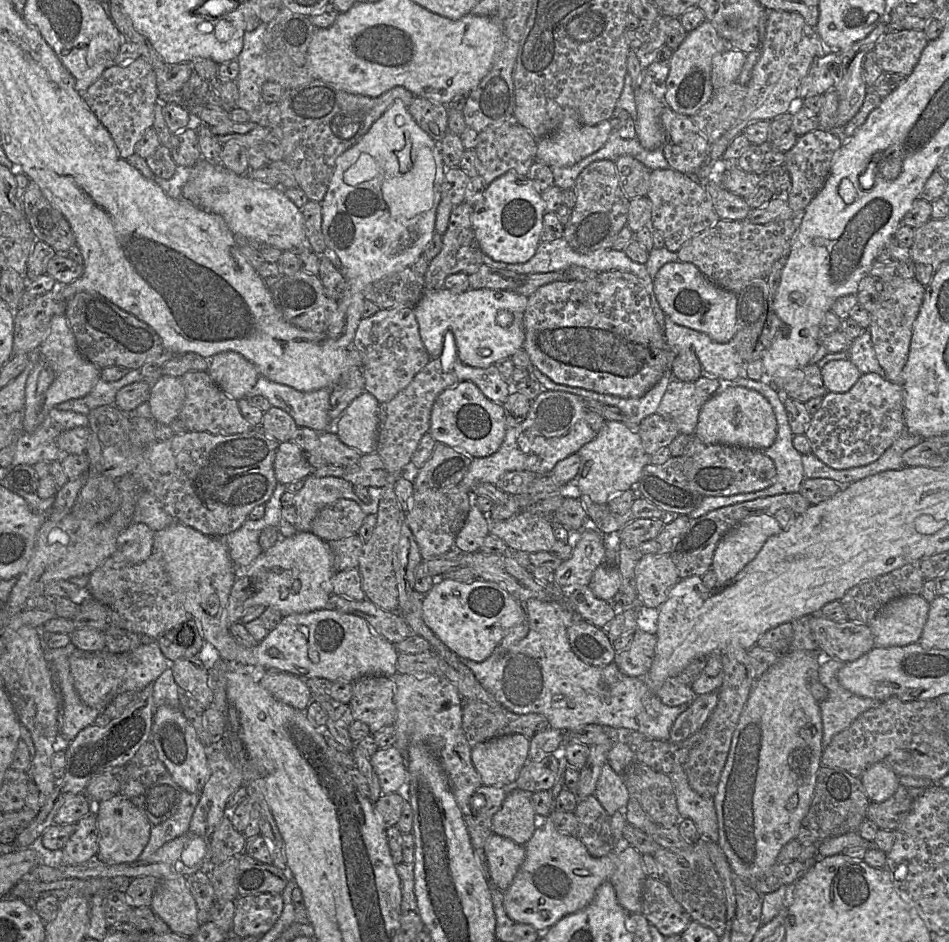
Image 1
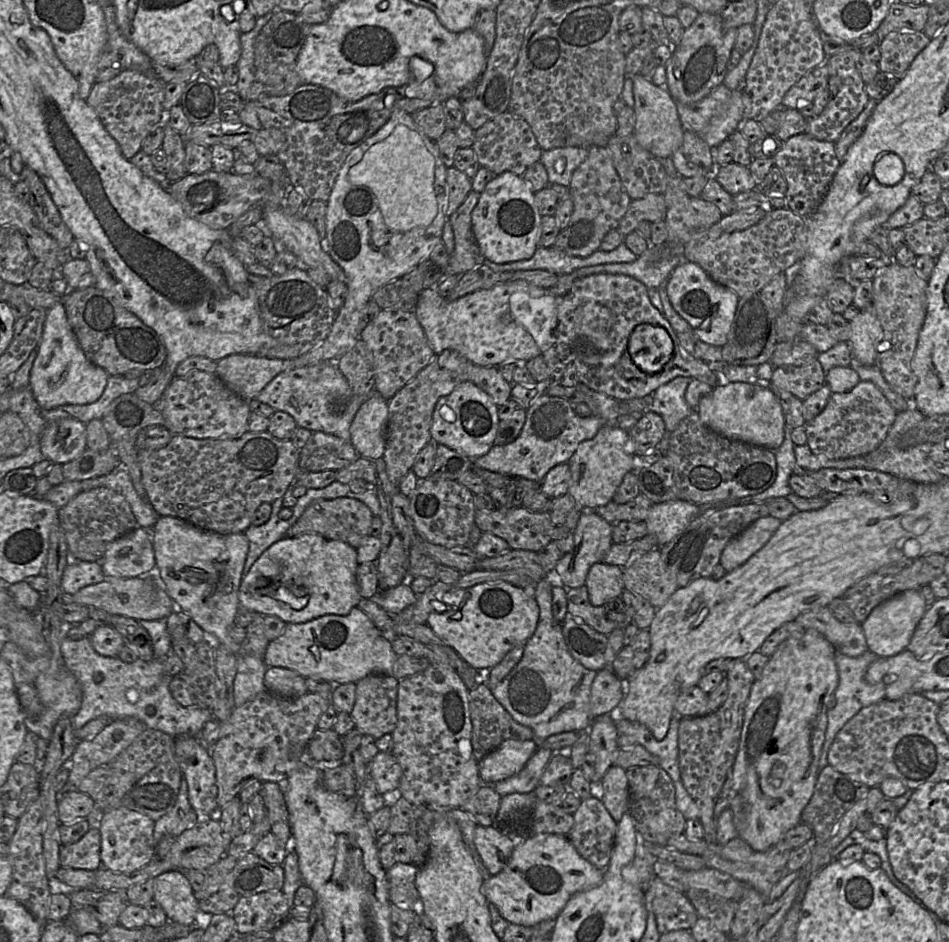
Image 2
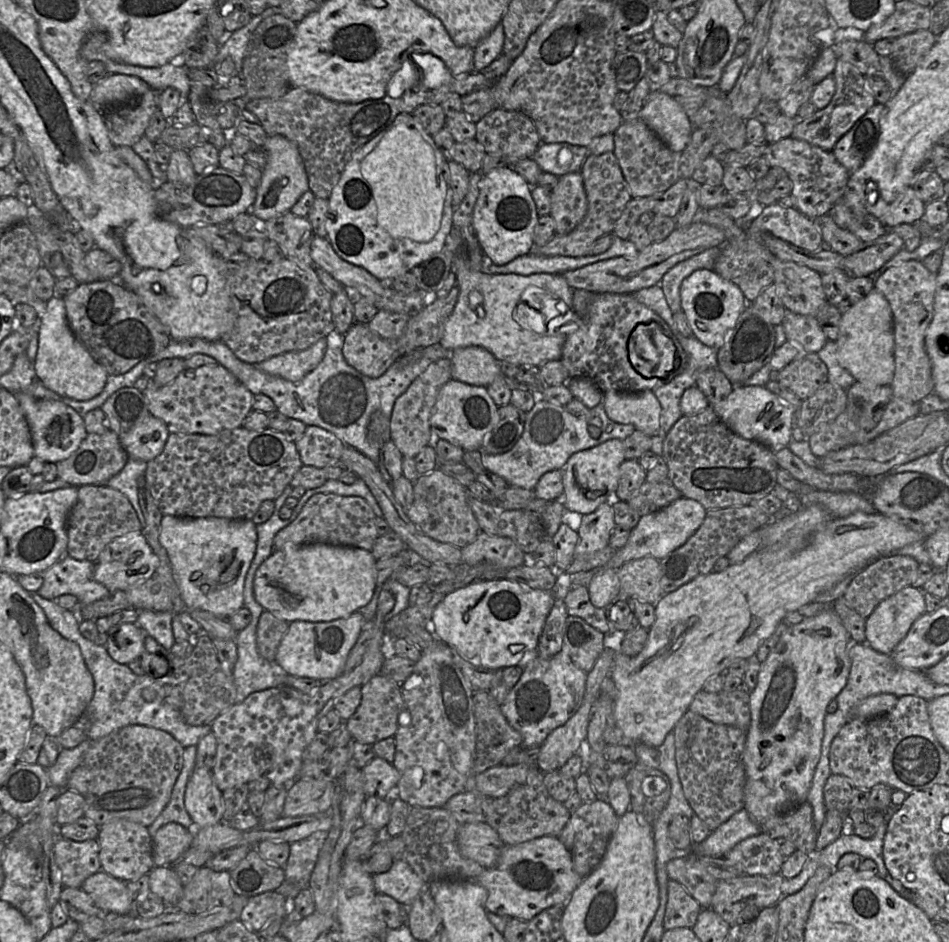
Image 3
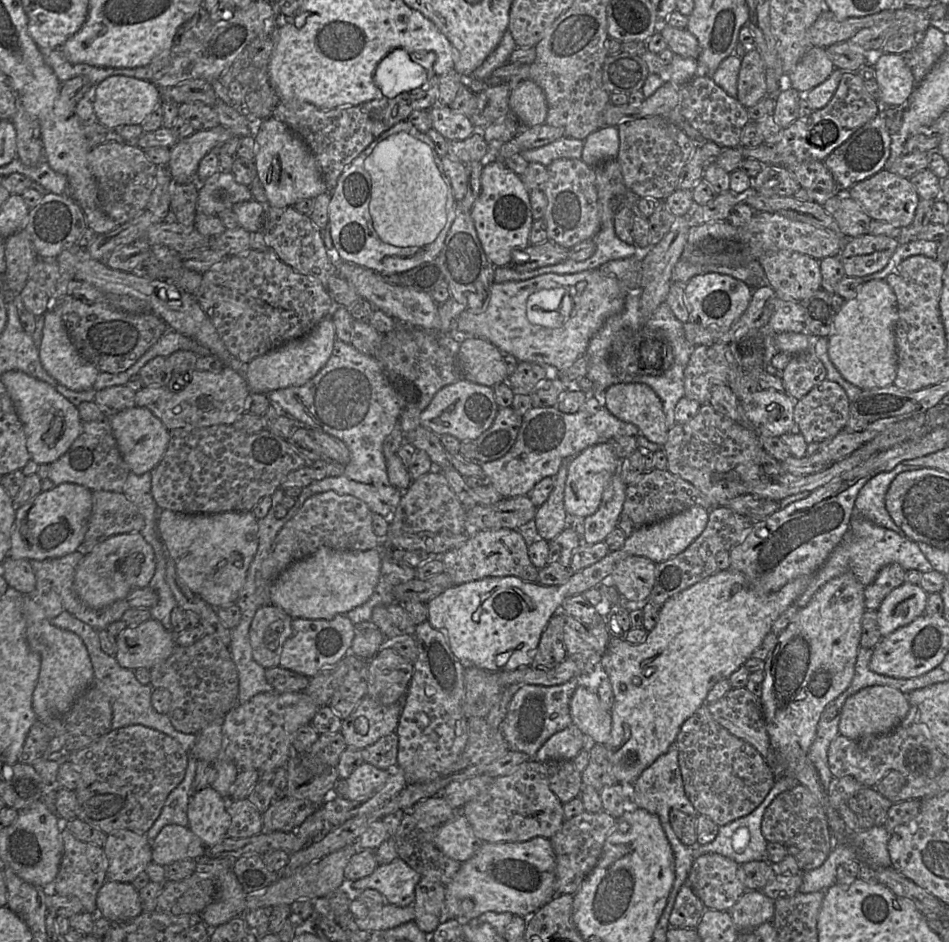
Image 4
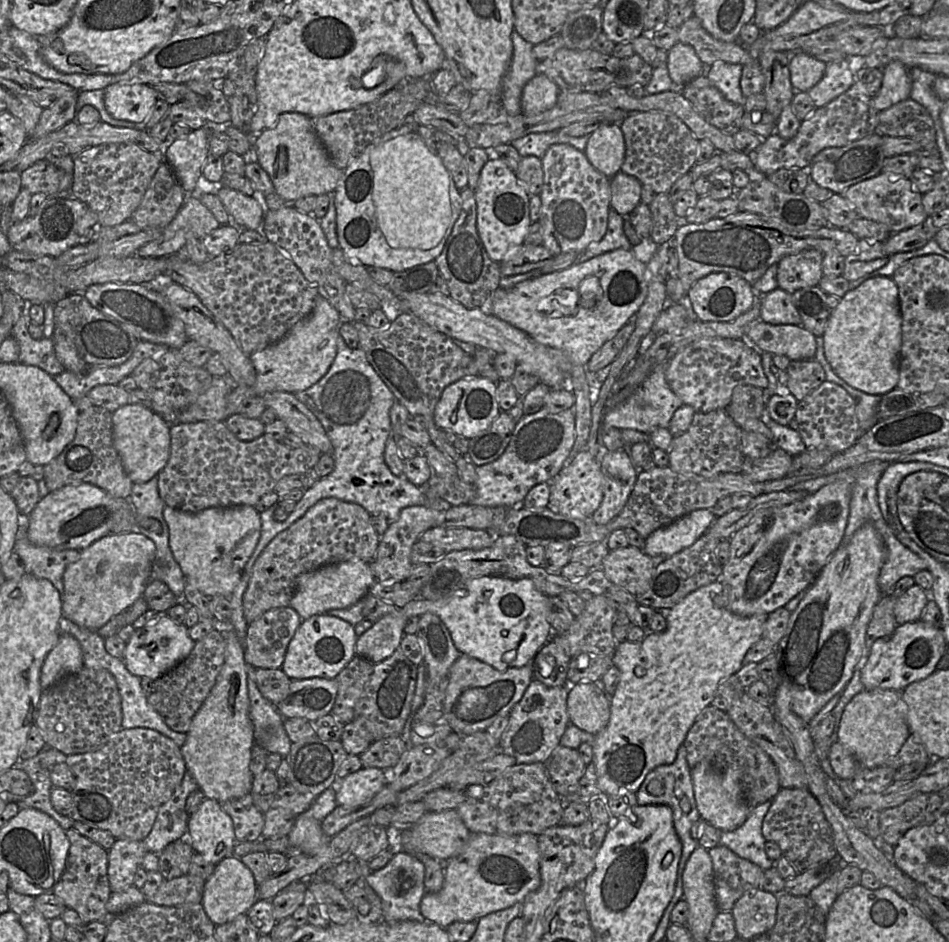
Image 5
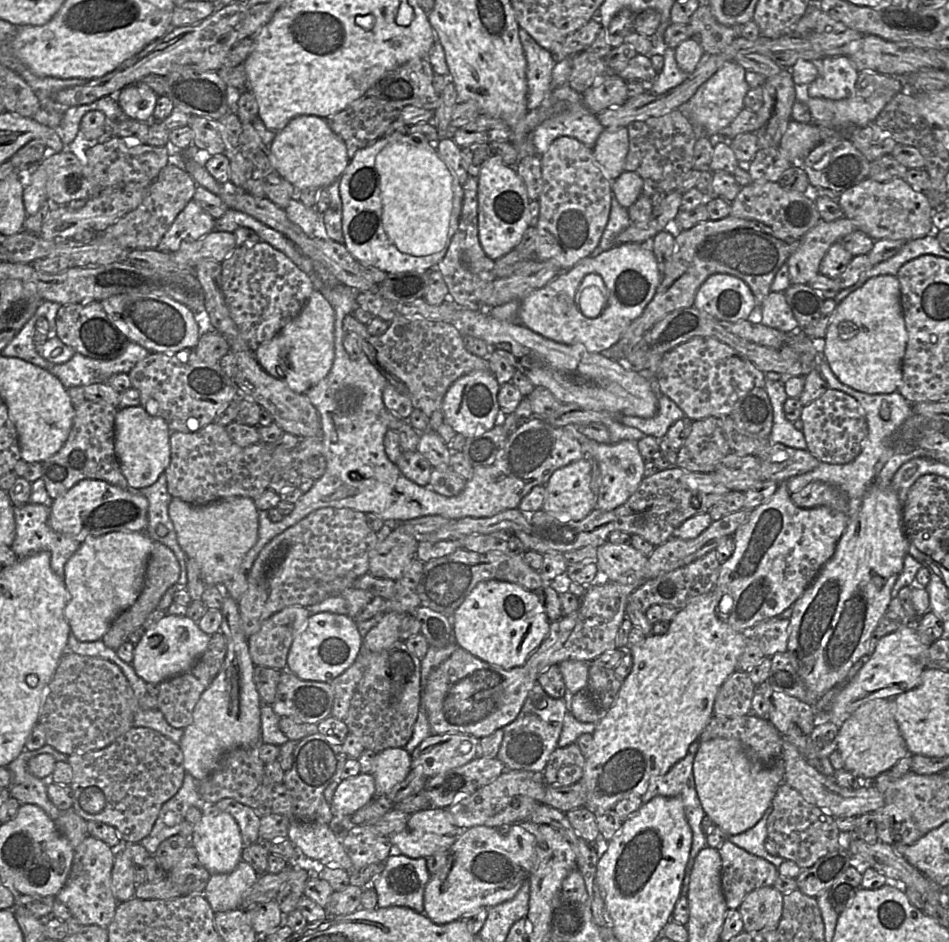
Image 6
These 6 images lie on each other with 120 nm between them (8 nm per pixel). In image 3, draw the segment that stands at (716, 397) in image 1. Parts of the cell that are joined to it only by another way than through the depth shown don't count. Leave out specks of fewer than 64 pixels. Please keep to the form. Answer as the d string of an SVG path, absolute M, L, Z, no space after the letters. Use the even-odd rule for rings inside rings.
M736 385L727 398L710 407L732 432L742 438L759 442L773 451L788 447L791 441L793 412L765 386Z

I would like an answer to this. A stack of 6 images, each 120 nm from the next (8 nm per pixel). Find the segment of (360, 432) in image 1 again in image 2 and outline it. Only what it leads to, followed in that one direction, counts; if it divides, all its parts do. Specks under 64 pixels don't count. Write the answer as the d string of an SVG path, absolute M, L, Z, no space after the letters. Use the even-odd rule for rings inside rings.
M377 393L360 406L350 425L350 442L360 456L377 460L385 450L388 404Z

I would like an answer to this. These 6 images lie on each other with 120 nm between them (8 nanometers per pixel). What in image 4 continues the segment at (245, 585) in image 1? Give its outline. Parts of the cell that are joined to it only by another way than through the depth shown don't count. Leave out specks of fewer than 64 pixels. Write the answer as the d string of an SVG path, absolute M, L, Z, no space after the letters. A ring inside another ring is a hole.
M381 546L367 551L336 550L322 547L313 554L288 566L270 587L270 604L280 607L289 616L304 619L330 620L345 615L364 604L380 580Z

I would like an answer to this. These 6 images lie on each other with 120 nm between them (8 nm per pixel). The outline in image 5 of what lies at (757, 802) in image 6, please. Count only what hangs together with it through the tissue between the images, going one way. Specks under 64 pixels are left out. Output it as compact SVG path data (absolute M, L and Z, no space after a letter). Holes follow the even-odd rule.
M700 762L691 768L694 798L700 818L722 832L740 828L752 809L746 802L742 789L731 778L725 778L715 770L710 762Z

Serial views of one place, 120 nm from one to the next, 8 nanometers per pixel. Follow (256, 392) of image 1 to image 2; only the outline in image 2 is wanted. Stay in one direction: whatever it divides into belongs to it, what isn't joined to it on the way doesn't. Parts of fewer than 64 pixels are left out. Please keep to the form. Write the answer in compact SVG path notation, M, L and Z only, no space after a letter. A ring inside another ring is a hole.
M321 362L286 370L276 375L255 397L274 410L290 414L297 426L323 431L350 441L350 425L362 403L370 395L356 395L336 362Z

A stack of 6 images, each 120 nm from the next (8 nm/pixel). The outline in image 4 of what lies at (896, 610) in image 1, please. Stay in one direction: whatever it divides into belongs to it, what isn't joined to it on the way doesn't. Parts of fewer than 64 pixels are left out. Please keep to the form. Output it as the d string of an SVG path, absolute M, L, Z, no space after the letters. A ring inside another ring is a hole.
M904 582L893 589L877 609L877 621L882 637L922 616L926 603L927 593L918 584Z

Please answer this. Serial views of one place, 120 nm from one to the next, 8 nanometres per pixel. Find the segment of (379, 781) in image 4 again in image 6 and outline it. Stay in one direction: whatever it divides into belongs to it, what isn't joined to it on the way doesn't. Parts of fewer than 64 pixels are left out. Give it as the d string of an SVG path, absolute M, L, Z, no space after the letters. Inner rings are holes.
M361 772L341 780L330 804L335 819L350 818L375 795L377 795L377 792L372 773Z

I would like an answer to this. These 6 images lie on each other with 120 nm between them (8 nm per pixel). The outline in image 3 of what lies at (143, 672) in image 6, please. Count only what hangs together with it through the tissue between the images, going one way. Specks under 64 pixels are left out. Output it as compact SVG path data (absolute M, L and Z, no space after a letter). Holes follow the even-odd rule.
M135 623L114 625L107 631L105 648L114 661L127 665L140 657L147 635L146 631Z

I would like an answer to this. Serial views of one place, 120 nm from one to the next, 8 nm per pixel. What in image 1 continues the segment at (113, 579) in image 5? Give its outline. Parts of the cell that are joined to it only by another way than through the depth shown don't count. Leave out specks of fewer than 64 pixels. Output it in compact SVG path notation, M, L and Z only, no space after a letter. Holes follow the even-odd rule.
M131 523L124 531L120 533L116 542L116 550L111 555L118 561L128 561L140 563L145 561L153 551L155 531L145 523Z

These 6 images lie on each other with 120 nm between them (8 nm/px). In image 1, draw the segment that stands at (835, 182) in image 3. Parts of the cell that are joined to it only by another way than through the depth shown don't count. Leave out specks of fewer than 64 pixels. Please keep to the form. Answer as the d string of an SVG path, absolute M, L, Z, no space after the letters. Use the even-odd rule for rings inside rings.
M816 129L799 136L795 145L785 153L785 165L791 176L791 188L788 191L788 204L795 214L801 214L813 198L824 187L833 165L833 161L843 144L837 131Z

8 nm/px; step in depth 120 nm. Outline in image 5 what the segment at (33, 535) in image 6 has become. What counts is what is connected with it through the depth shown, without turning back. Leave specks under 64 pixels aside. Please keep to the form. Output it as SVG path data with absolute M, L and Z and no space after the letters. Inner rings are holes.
M20 513L19 526L16 532L16 540L14 543L13 550L23 559L24 564L25 564L25 572L32 574L37 578L45 578L49 580L55 586L55 588L59 591L61 595L61 602L62 602L62 595L64 594L64 582L63 582L64 571L70 563L73 563L76 560L78 560L80 556L80 550L77 550L77 549L58 550L58 549L52 549L46 546L35 545L29 540L27 536L27 528L28 528L28 515Z

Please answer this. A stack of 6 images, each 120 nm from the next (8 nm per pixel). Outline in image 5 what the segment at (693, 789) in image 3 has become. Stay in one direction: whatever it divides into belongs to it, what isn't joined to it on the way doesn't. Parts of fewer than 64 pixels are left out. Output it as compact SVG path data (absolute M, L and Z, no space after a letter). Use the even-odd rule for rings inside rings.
M711 705L704 708L689 729L683 745L687 750L687 763L690 768L700 762L710 762L712 767L723 777L731 778L740 785L743 796L751 808L774 799L780 790L777 768L771 758L742 733L724 711Z

